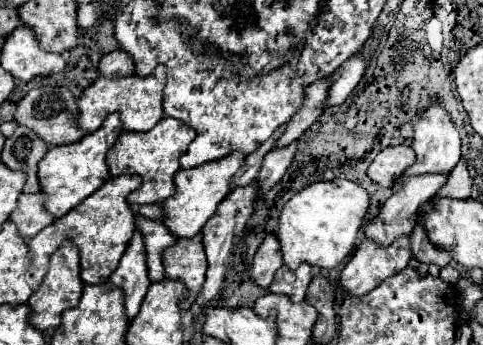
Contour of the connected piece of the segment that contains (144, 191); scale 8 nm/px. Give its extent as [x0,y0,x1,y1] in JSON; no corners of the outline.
[107,118,195,208]

